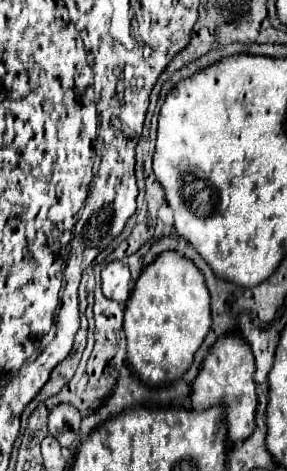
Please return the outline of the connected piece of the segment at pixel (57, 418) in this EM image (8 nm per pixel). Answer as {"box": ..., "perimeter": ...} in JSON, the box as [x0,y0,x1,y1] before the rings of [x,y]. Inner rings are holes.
{"box":[48,404,80,448],"perimeter":[[[58,404],[48,416],[48,430],[60,442],[62,448],[70,448],[78,440],[80,412],[70,404]]]}

